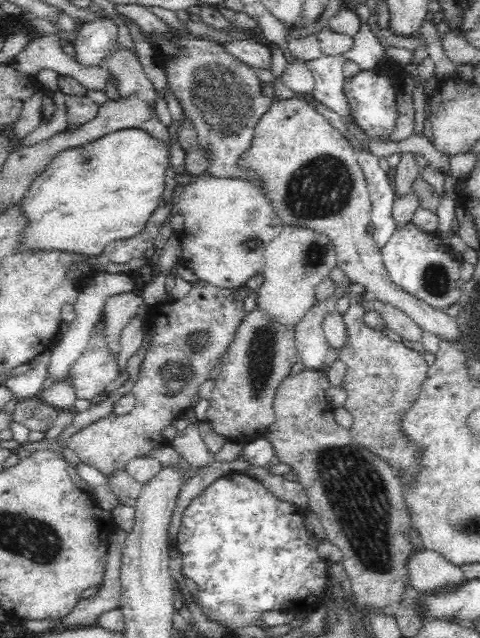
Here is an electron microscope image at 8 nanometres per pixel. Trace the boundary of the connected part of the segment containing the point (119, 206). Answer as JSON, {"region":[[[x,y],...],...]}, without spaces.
{"region":[[[129,128],[118,130],[92,140],[82,146],[73,147],[58,152],[49,164],[33,179],[29,188],[25,191],[24,197],[20,201],[19,212],[22,213],[23,228],[19,232],[18,250],[19,252],[32,252],[33,250],[59,250],[66,253],[83,254],[85,257],[95,257],[103,252],[103,249],[111,242],[122,241],[139,234],[145,228],[148,218],[157,208],[162,199],[165,188],[165,170],[169,163],[169,147],[163,146],[156,138],[147,134],[140,128]]]}

